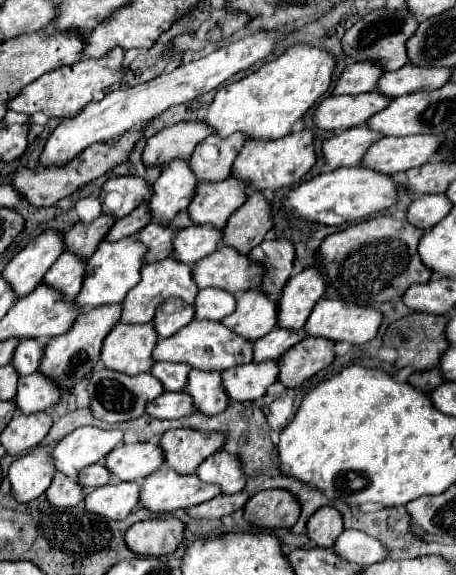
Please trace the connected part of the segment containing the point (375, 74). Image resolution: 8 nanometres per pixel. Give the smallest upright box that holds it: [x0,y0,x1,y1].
[333,62,383,94]

